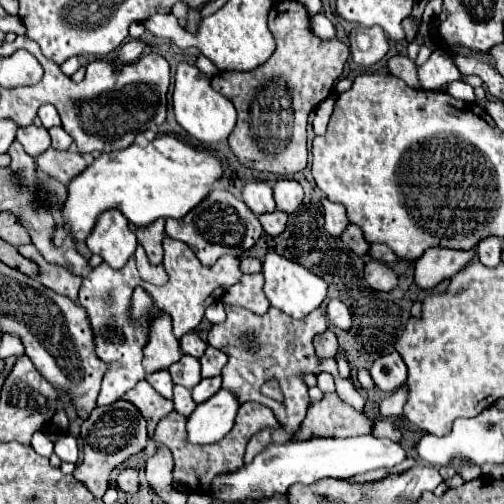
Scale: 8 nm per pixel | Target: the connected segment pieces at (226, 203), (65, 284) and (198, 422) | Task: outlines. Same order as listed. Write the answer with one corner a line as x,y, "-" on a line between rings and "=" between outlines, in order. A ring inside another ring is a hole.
214,189
196,209
192,209
182,219
166,219
166,235
186,243
202,265
214,263
222,255
242,255
248,251
262,235
262,225
258,217
246,207
242,199
224,189
=
32,243
20,245
18,251
20,251
26,259
30,259
30,261
34,261
34,263
38,265
38,281
40,281
44,287
48,287
48,289
52,289
52,291
56,291
56,293
60,293
60,295
66,295
66,297
70,297
72,301
78,299
78,287
80,287
82,277
70,273
68,269
64,269
64,267
60,267
60,265
48,263
=
220,389
218,395
200,403
186,419
186,441
194,445
206,445
220,441
234,425
238,401
230,397
230,391

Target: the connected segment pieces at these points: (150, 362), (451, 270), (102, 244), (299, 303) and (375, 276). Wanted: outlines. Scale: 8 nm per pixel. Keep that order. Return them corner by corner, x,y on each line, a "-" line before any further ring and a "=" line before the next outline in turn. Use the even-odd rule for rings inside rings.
160,315
154,319
150,327
150,341
144,347
144,369
148,373
156,373
162,369
168,369
172,363
176,363
182,357
182,349
178,339
172,335
170,317
=
428,249
414,269
414,283
420,289
432,289
438,283
456,275
476,251
454,251
454,249
=
108,209
98,215
96,227
86,237
92,253
100,255
110,267
120,269
136,249
136,235
128,227
128,219
118,209
=
266,253
266,257
262,259
262,265
264,265
262,273
266,277
266,283
264,283
266,297
272,303
272,307
278,307
286,315
290,315
294,319
304,319
308,313
318,309
322,305
322,301
326,299
328,283
324,279
320,279
318,275
314,275
312,271
308,271
306,267
302,267
300,263
290,261
278,253
=
370,259
364,269
364,279
374,291
390,291
398,283
398,275
382,261

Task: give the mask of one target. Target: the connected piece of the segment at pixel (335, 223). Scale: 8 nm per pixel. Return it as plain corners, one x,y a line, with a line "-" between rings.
328,199
322,205
324,205
324,219
326,219
324,227
326,227
326,231
332,237
340,237
346,231
346,227
350,225
350,221
346,217
346,207
336,205
336,203
328,201

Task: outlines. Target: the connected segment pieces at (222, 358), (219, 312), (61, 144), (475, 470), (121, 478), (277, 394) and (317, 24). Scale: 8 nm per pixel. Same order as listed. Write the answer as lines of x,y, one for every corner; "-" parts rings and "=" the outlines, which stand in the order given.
208,347
204,357
200,359
200,365
202,365
202,377
216,377
220,375
222,367
226,365
226,355
214,347
=
212,303
208,309
206,309
206,315
204,315
210,323
224,323
226,319
226,313
224,313
224,305
222,303
=
52,127
48,129
50,137
52,137
52,147
54,149
70,149
72,147
72,137
64,131
64,127
=
463,462
461,467
458,469
458,473
463,477
465,482
471,481
482,475
482,469
478,466
=
120,469
116,481
118,481
118,487
126,495
136,495
138,493
138,477
140,477
140,471
136,471
136,469
=
270,379
270,381
266,381
264,385
262,385
262,395
268,395
268,397
272,397
274,401
282,401
282,391
280,391
280,385
278,385
278,381
276,379
=
318,13
318,15
312,17
312,29
314,29
314,33
316,33
320,39
330,39
330,37
336,35
332,23
330,23
322,13

